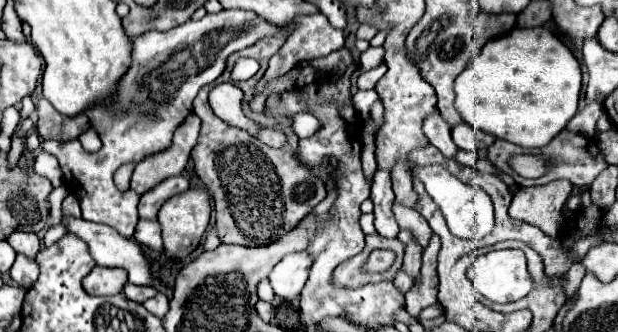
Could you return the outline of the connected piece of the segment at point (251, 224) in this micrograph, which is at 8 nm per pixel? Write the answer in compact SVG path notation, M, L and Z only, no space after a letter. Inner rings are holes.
M205 85L193 101L193 111L201 119L201 133L197 145L193 147L191 157L195 159L195 171L199 179L213 193L215 211L217 211L217 235L223 243L235 245L267 245L287 231L295 229L297 223L313 211L313 207L325 199L325 185L305 169L299 169L301 163L295 161L293 151L297 149L299 137L291 131L291 117L283 123L287 133L287 145L281 149L271 149L261 143L257 137L249 135L239 127L231 127L219 119L207 101L207 95L213 87ZM301 179L301 189L299 189Z

